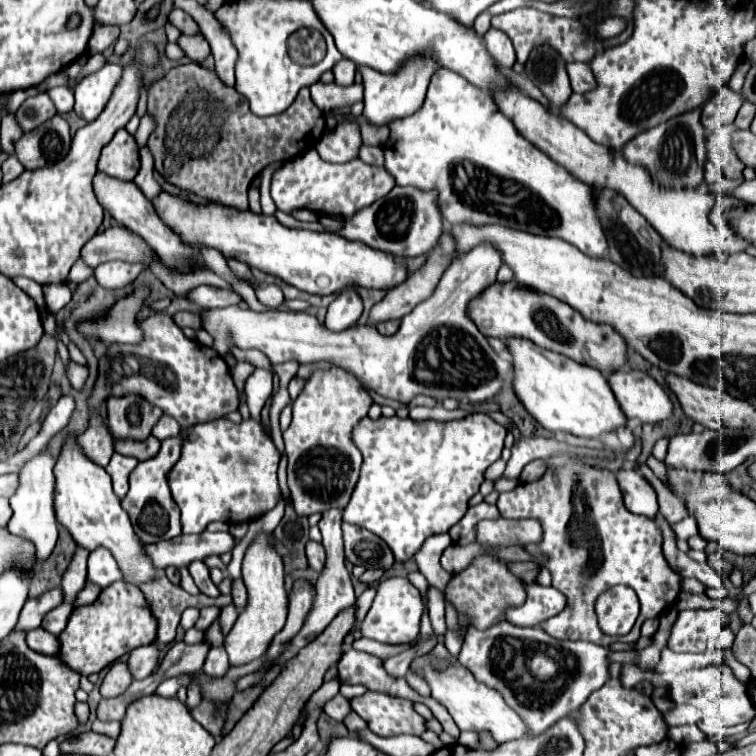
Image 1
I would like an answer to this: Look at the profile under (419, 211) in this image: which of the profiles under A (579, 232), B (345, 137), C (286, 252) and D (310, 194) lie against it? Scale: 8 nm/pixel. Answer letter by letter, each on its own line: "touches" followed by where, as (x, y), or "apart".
A: touches (426, 192)
B: apart
C: touches (369, 246)
D: touches (371, 204)

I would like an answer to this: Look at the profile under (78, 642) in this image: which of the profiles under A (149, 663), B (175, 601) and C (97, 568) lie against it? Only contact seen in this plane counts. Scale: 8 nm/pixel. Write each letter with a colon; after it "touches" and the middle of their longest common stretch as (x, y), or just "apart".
A: touches (138, 647)
B: touches (150, 611)
C: touches (112, 583)

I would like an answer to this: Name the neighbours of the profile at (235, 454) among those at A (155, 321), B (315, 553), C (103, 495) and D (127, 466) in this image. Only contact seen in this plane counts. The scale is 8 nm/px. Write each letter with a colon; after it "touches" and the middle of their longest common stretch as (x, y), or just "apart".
A: touches (203, 421)
B: apart
C: apart
D: apart

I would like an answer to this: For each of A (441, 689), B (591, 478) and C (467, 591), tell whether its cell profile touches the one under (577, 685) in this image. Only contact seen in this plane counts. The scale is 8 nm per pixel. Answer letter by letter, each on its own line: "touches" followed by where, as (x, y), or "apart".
A: touches (499, 693)
B: touches (570, 639)
C: touches (488, 627)

